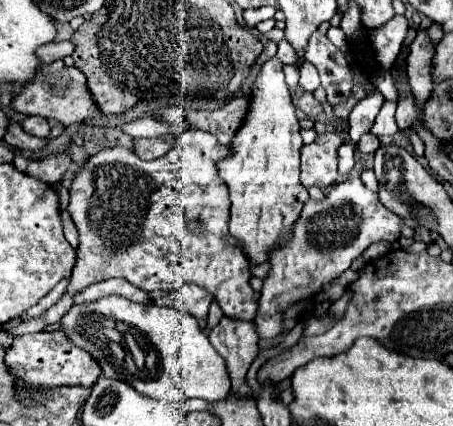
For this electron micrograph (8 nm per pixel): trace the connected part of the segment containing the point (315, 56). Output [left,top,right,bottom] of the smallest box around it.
[305,31,351,105]

